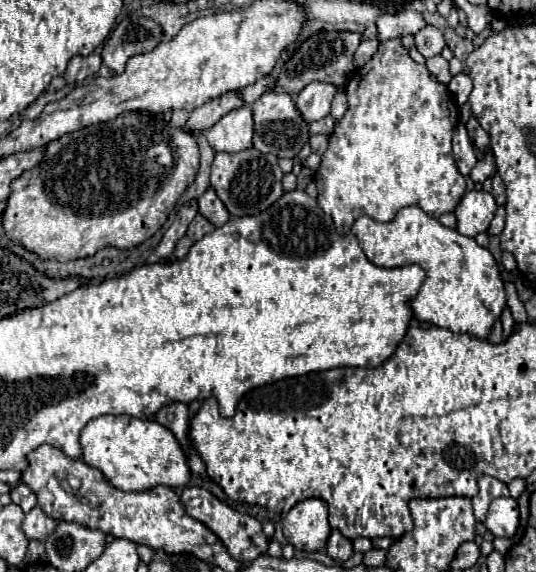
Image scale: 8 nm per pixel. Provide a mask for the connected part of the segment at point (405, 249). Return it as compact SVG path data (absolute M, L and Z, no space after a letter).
M417 205L399 209L395 219L389 223L379 223L361 215L353 223L353 235L367 259L379 267L401 267L407 263L423 267L426 279L409 303L415 319L451 329L453 333L469 333L477 339L489 337L495 321L507 305L503 279L489 249L479 247L473 237L465 237L449 227L443 227L435 217L429 217Z

